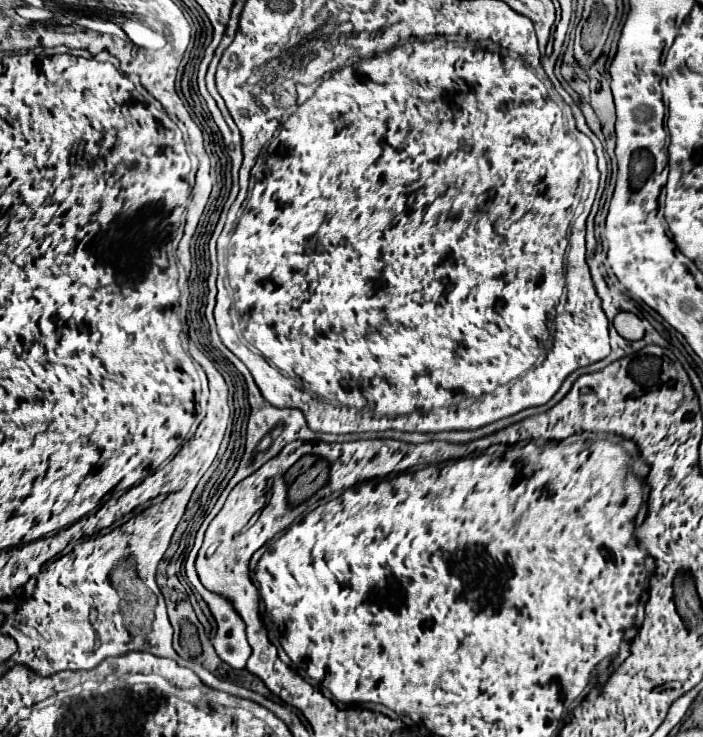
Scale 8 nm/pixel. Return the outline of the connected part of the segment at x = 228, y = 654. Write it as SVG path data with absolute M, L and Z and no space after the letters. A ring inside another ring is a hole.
M200 539L194 543L190 553L186 555L186 581L192 585L192 589L208 603L210 613L216 619L216 637L212 639L212 645L218 653L218 657L230 665L232 669L244 669L246 661L250 657L250 645L246 641L246 627L242 617L232 609L230 601L224 597L210 593L208 589L202 587L198 581L198 575L194 571L194 559L200 549Z

